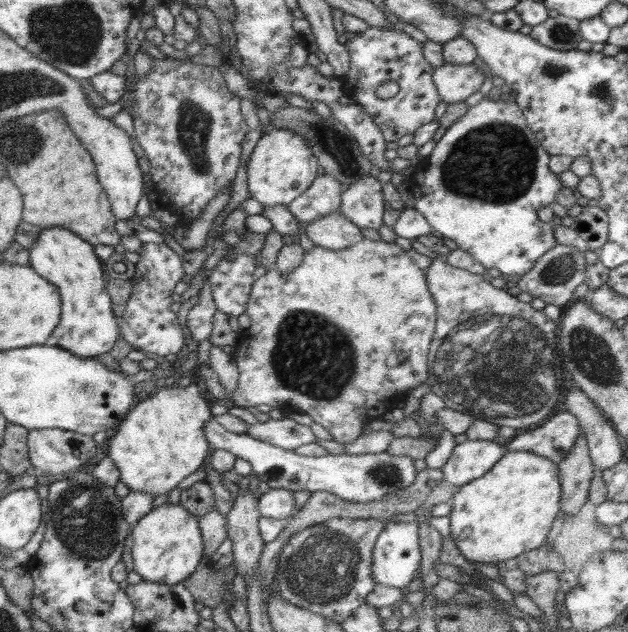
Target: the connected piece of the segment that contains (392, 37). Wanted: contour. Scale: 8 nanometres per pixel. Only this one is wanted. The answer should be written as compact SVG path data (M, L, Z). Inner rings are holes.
M369 26L359 37L350 37L344 45L350 55L350 70L341 79L343 91L355 98L357 106L370 115L385 141L396 142L406 134L413 134L420 125L436 120L434 112L441 98L432 78L435 68L424 57L423 43L394 26ZM390 80L398 83L399 92L391 98L379 98L376 88Z

